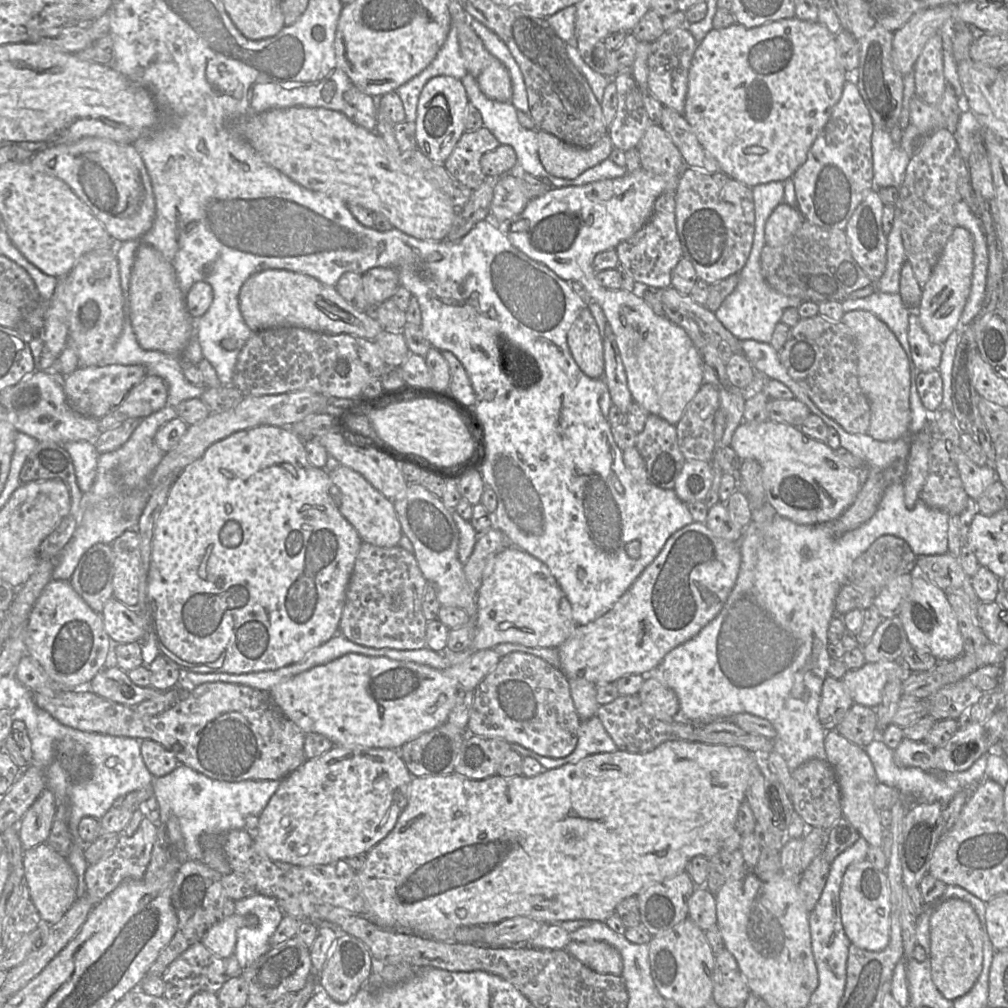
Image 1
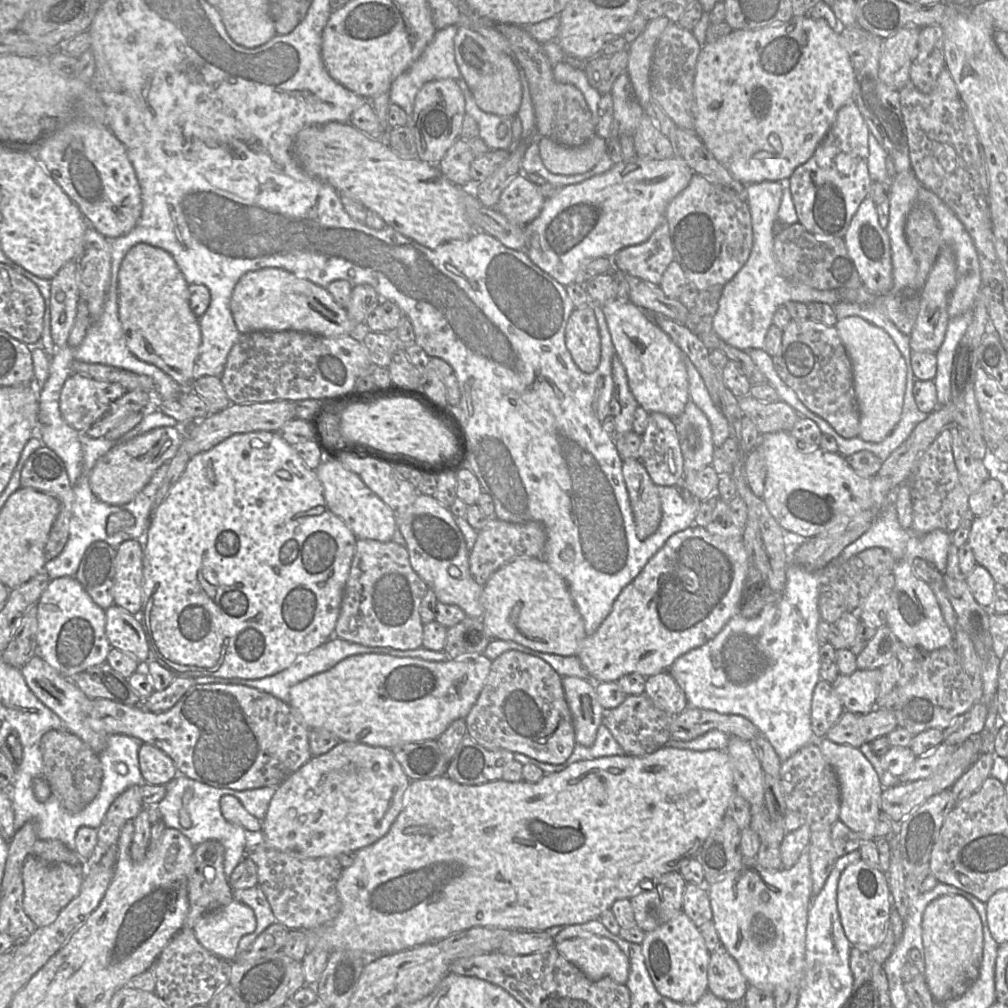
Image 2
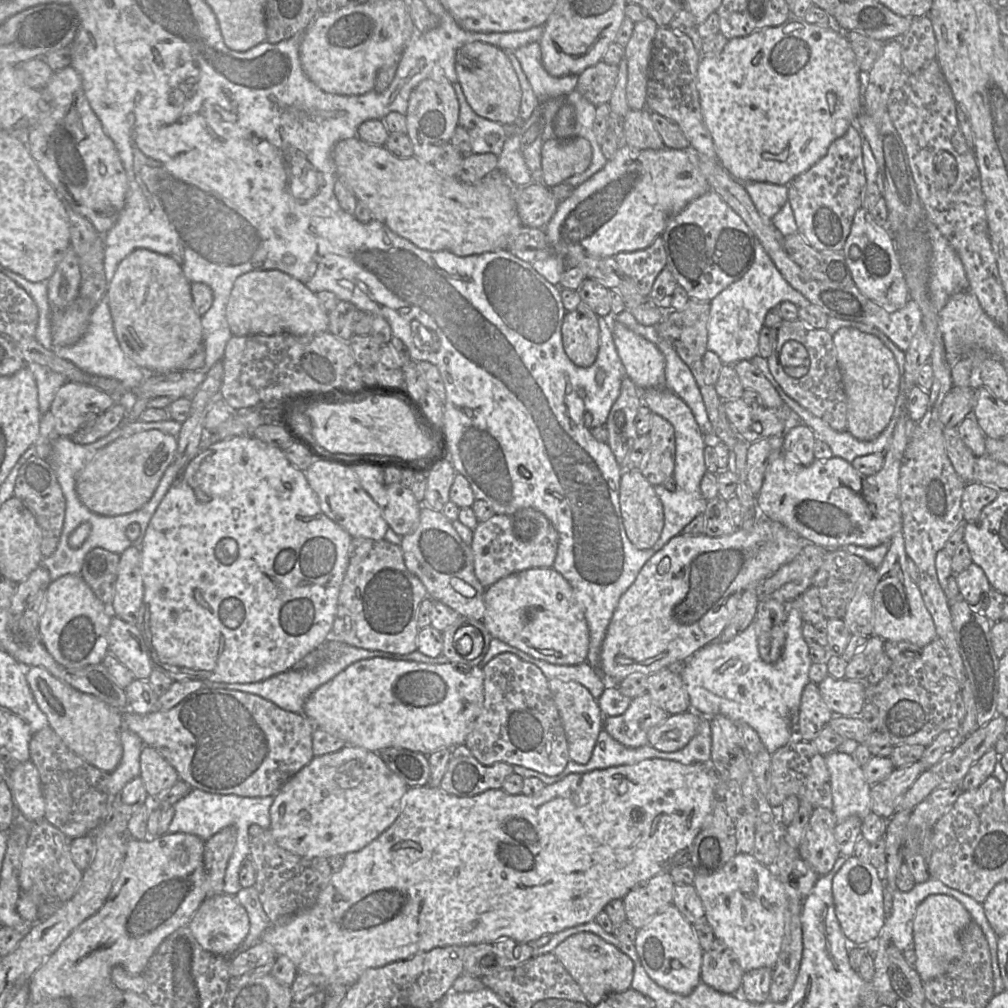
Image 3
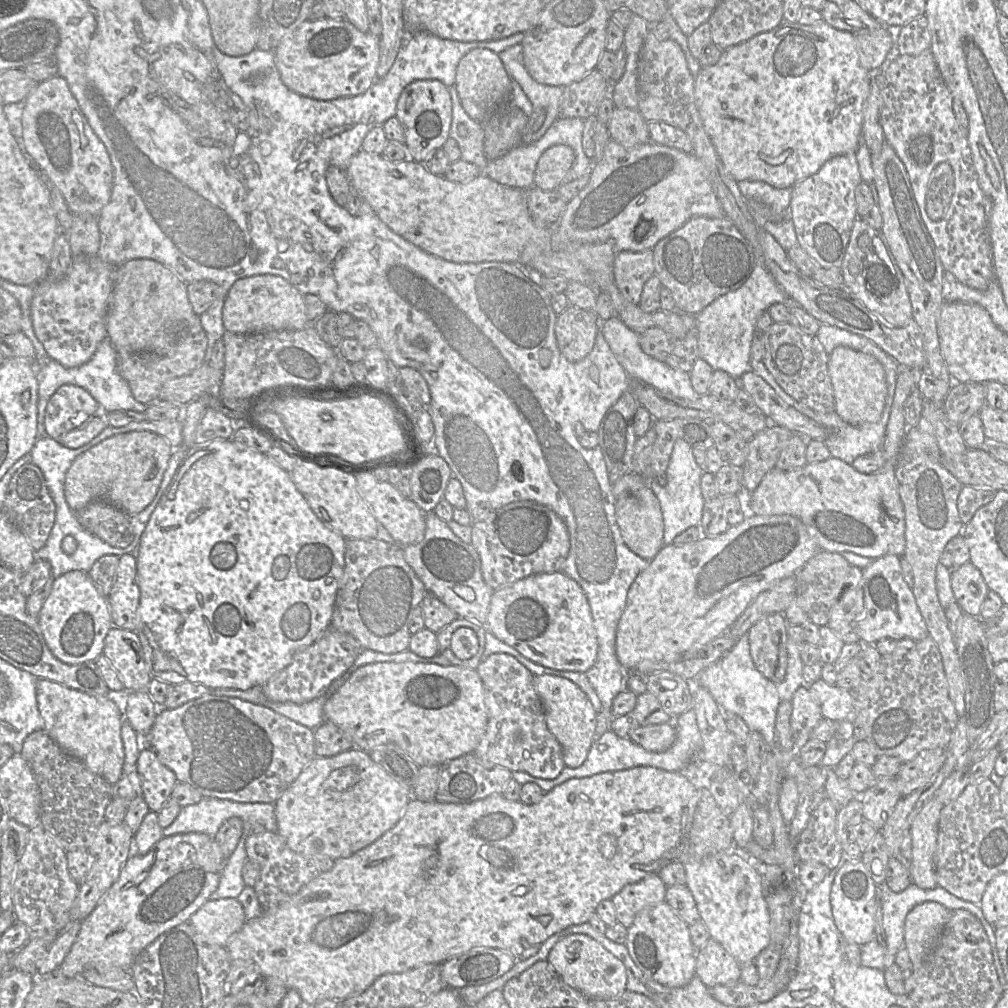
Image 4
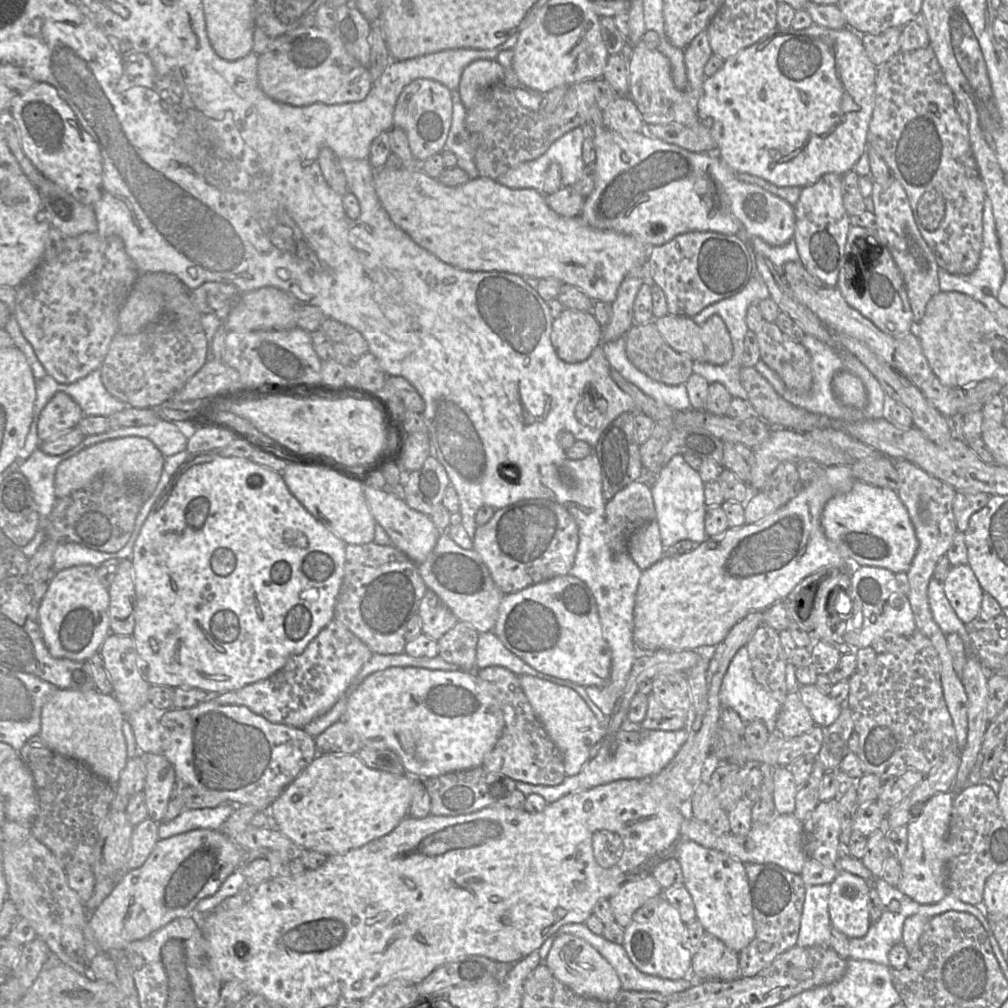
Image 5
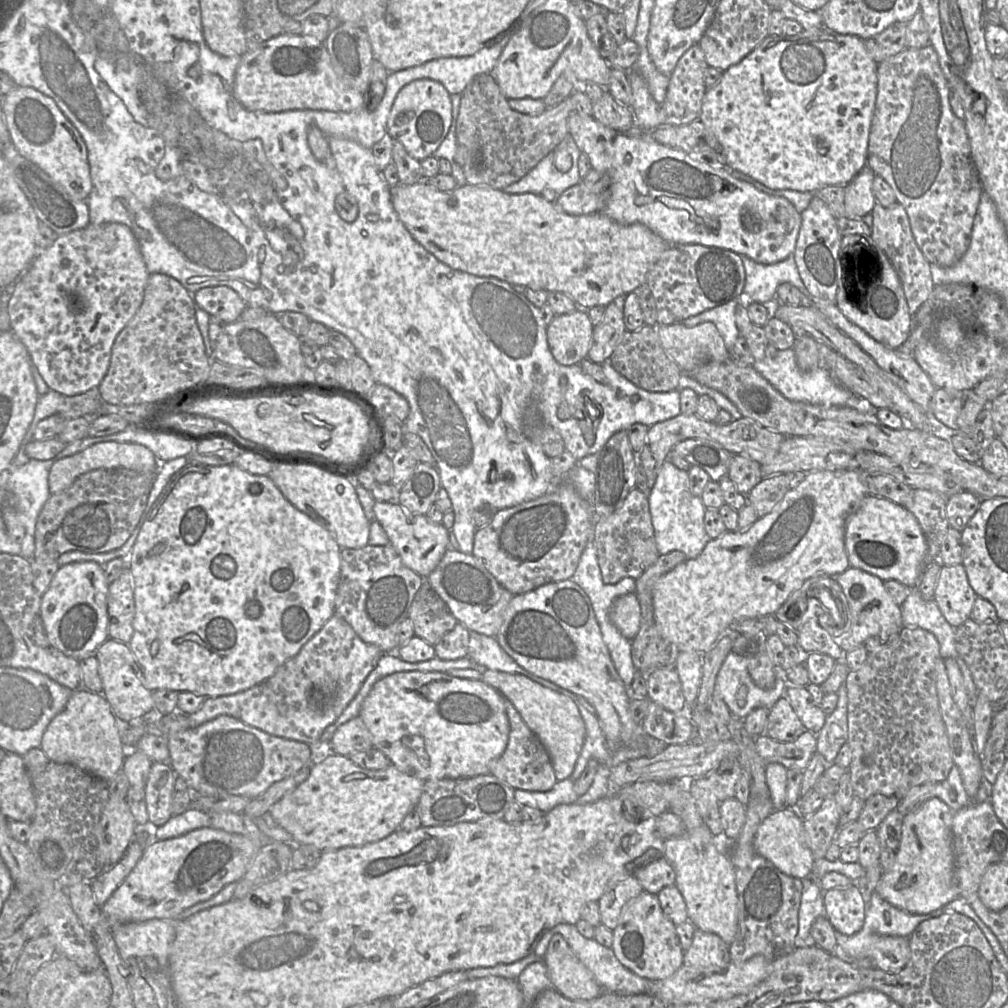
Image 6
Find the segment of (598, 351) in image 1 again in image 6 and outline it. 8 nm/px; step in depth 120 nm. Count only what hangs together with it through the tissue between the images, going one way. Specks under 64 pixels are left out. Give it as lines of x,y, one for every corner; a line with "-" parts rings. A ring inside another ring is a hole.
584,309
556,315
547,326
547,341
555,360
571,366
587,358
593,330
594,326

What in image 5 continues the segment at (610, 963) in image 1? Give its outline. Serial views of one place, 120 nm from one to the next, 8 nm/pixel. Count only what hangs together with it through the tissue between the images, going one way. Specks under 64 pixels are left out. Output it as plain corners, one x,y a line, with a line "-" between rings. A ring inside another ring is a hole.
563,934
557,937
544,963
563,985
579,996
608,1001
622,989
611,964
591,944
577,936

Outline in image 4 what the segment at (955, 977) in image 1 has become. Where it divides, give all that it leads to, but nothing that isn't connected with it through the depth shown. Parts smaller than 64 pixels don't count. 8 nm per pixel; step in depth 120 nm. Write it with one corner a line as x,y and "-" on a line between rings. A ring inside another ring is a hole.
935,901
920,903
909,911
903,947
908,951
912,966
919,966
937,946
952,911

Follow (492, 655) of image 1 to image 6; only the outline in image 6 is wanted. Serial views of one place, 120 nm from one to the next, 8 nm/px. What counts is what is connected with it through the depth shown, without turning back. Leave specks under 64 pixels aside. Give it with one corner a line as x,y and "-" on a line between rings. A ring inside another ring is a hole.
401,671
387,675
378,680
362,702
359,717
372,736
373,748
383,752
391,764
398,770
414,775
422,781
438,780
443,778
467,778
489,773
490,762
503,754
509,737
509,721
506,715
503,696
482,680
465,679
451,676
446,672
438,671

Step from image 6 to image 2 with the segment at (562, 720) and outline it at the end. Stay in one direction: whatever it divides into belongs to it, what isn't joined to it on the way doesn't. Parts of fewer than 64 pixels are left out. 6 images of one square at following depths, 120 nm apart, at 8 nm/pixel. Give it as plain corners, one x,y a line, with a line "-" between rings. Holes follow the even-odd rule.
562,677
562,685
572,715
575,740
583,746
591,746
595,742
597,730
602,724
604,709
598,702
596,691
588,681
579,677

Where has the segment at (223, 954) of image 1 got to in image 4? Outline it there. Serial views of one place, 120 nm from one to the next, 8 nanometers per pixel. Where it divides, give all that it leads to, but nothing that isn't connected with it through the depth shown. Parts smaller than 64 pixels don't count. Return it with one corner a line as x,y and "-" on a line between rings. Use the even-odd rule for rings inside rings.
234,898
206,901
189,919
197,934
208,944
226,946
247,918

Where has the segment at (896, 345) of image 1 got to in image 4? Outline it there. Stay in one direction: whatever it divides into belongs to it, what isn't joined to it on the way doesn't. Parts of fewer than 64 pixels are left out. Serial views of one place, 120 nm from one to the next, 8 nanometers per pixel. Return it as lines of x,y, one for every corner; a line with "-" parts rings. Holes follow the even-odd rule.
836,347
829,357
828,371
835,397
835,412
854,427
877,422
884,410
888,388
882,364
873,356
848,347

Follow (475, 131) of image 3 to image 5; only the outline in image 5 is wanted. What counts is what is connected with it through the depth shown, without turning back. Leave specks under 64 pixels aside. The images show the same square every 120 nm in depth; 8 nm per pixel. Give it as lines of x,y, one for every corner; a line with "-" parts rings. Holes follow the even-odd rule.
458,90
451,91
452,123
444,145
445,150
455,154
457,166
466,171
470,179
479,177
474,161
475,150
470,145
471,133
465,129
467,109
464,107

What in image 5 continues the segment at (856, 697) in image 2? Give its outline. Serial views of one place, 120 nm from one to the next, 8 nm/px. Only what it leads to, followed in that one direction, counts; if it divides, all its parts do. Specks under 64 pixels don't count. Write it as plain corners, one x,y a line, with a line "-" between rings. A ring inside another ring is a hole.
815,684
800,685
798,693
803,704
808,708
815,725
827,728
841,713
841,705
829,695
821,692

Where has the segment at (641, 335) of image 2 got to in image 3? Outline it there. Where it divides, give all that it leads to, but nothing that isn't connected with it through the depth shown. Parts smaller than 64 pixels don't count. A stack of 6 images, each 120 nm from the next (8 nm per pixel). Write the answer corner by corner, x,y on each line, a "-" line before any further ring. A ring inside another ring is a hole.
611,317
612,333
627,376
638,389
664,387
665,357
658,347

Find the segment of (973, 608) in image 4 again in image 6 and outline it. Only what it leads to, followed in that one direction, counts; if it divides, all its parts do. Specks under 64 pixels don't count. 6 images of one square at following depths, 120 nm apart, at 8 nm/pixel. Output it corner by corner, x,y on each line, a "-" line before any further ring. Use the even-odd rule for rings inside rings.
963,564
941,566
933,600
951,626
958,627
970,618
977,597

